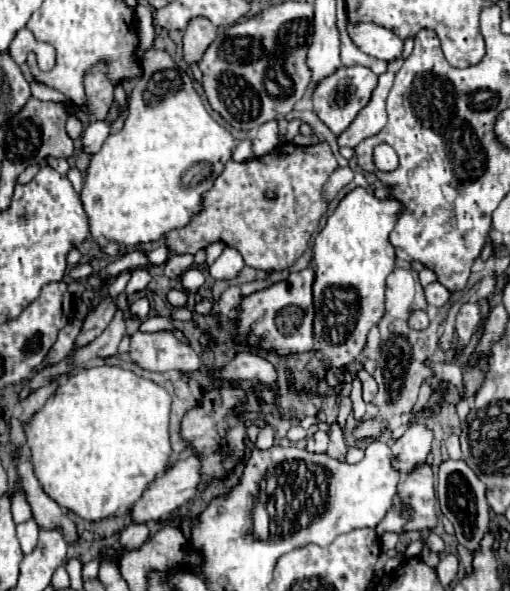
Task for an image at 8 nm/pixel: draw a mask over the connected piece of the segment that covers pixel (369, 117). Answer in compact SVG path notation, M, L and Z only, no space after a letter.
M402 61L388 63L388 71L378 77L378 85L372 91L372 99L368 101L368 105L362 107L354 123L350 123L350 127L342 135L338 135L340 147L356 147L360 141L374 137L378 135L378 131L382 131L382 127L386 125L386 97L392 87L394 75L400 67Z

